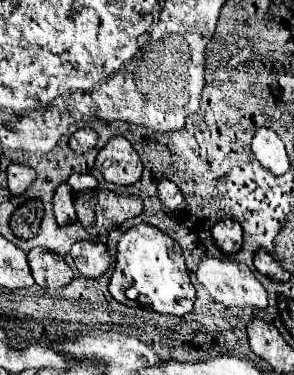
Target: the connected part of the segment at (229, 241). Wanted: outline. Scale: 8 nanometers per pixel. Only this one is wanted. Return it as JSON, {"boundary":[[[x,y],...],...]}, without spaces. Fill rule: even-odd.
{"boundary":[[[218,220],[210,228],[210,236],[216,244],[216,248],[224,254],[236,254],[242,248],[242,226],[236,220]]]}

